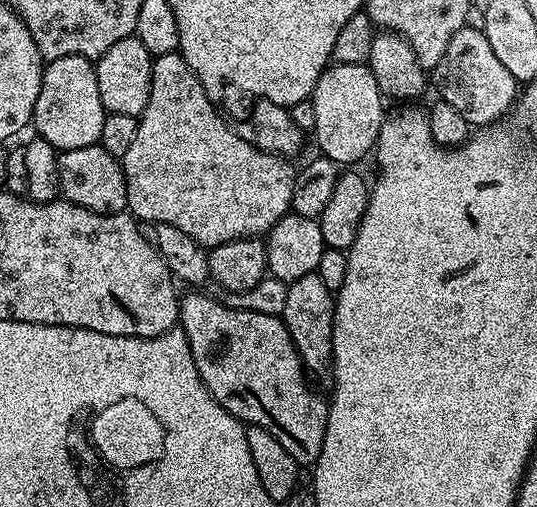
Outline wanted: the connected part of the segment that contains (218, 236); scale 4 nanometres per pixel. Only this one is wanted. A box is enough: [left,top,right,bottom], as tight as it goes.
[121,51,296,250]

